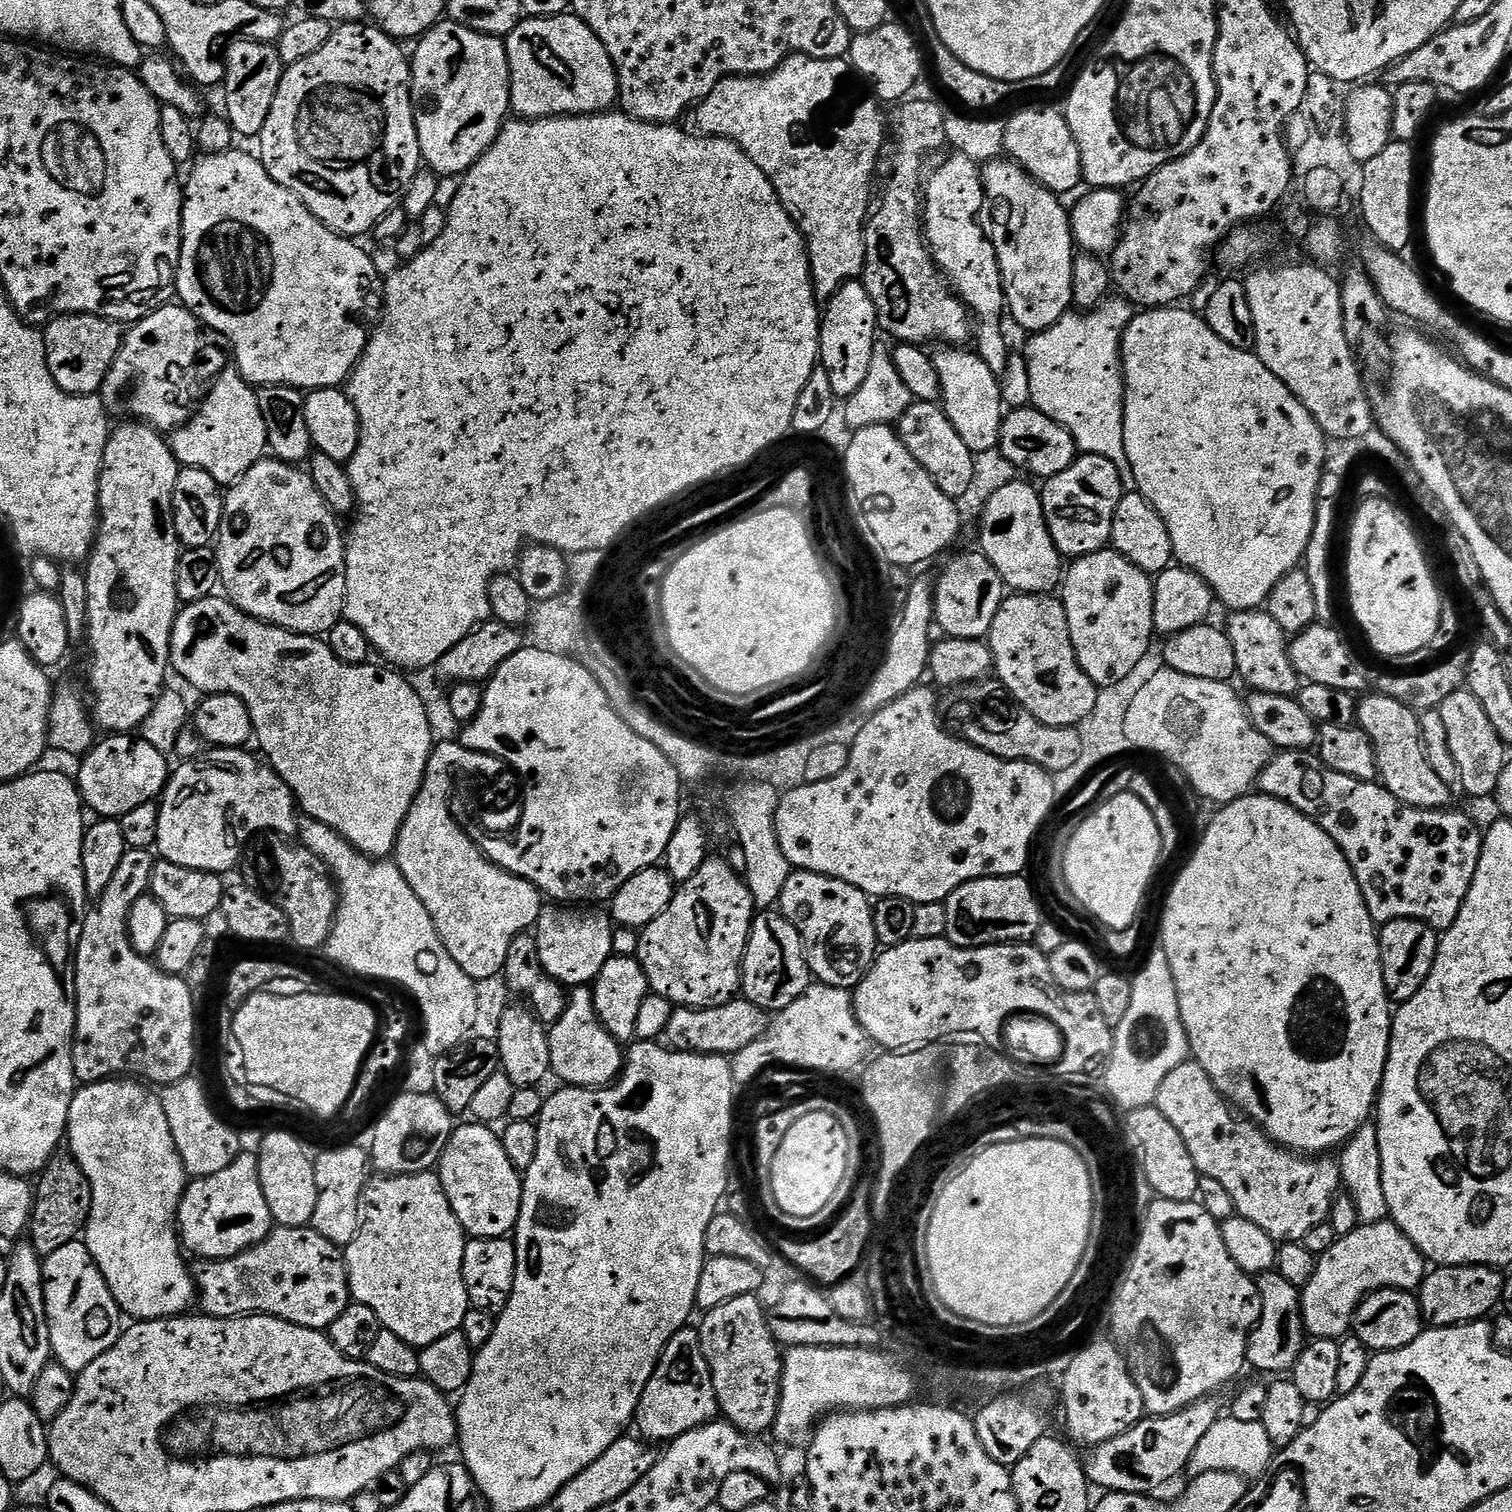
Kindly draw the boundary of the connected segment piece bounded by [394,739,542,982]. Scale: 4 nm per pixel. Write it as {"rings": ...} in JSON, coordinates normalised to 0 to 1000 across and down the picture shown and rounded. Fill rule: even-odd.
{"rings":[[[301,489],[294,489],[292,492],[290,490],[286,494],[279,520],[262,555],[261,571],[263,575],[266,575],[266,581],[271,583],[271,589],[274,589],[279,599],[282,599],[287,610],[287,615],[290,615],[290,620],[292,620],[292,626],[295,626],[298,634],[300,634],[300,636],[306,639],[306,642],[312,648],[319,649],[325,646],[330,646],[333,644],[335,631],[337,631],[337,623],[340,623],[341,619],[346,619],[350,615],[354,614],[358,600],[358,591],[349,582],[335,577],[334,574],[329,573],[323,568],[303,540],[302,543],[302,540],[296,532],[296,526],[302,519],[304,507],[309,503],[311,503],[310,495],[306,495]]]}

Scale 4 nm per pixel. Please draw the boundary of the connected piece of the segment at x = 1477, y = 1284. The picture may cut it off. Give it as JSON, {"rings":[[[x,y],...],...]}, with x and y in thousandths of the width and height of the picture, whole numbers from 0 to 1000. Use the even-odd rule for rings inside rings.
{"rings":[[[977,836],[967,838],[952,837],[942,843],[937,858],[942,874],[946,878],[956,878],[974,873],[981,873],[985,870],[983,868],[989,868],[989,862],[991,865],[995,858],[995,846],[995,842],[991,839]]]}

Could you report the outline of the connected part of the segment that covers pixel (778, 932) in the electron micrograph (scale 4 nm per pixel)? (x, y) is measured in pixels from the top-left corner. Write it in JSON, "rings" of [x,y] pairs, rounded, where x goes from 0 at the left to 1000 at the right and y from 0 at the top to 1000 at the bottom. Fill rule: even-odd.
{"rings":[[[505,602],[497,609],[491,638],[491,659],[506,671],[517,669],[536,653],[532,624],[525,612],[513,602]]]}

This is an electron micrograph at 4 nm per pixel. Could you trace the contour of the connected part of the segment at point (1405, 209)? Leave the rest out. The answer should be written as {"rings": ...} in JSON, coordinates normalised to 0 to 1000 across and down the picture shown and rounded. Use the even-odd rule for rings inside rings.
{"rings":[[[921,94],[914,99],[914,102],[911,102],[906,104],[901,110],[902,120],[899,122],[899,140],[902,142],[902,148],[907,153],[907,156],[911,162],[918,164],[924,168],[928,167],[929,163],[934,159],[934,113],[937,111],[937,103],[934,101],[934,95],[927,95]]]}

